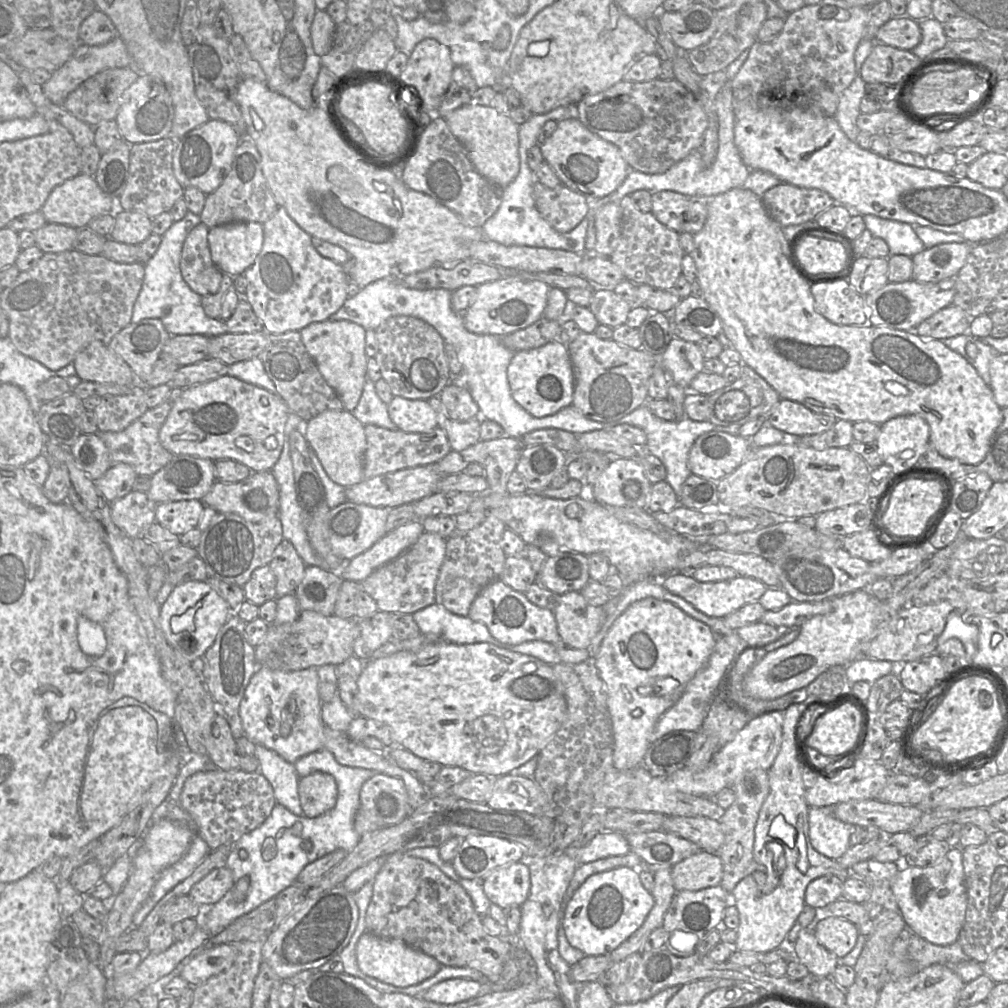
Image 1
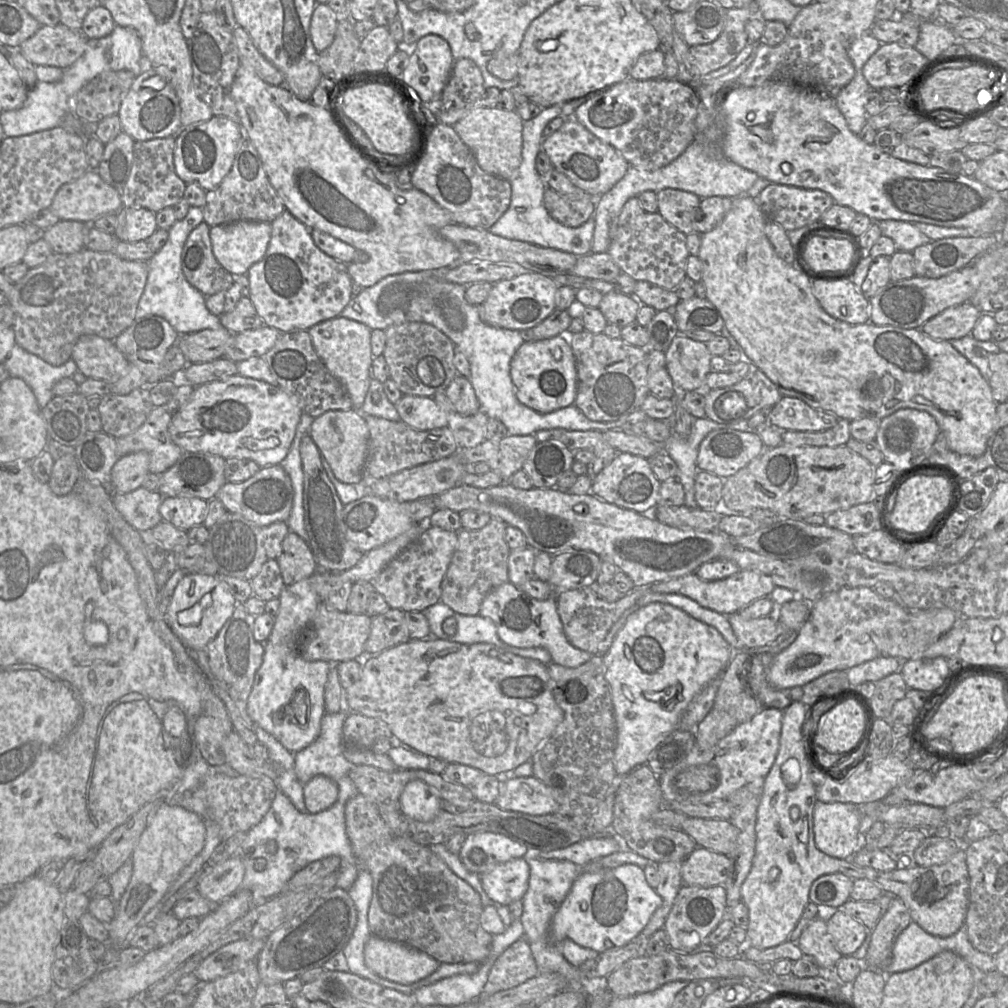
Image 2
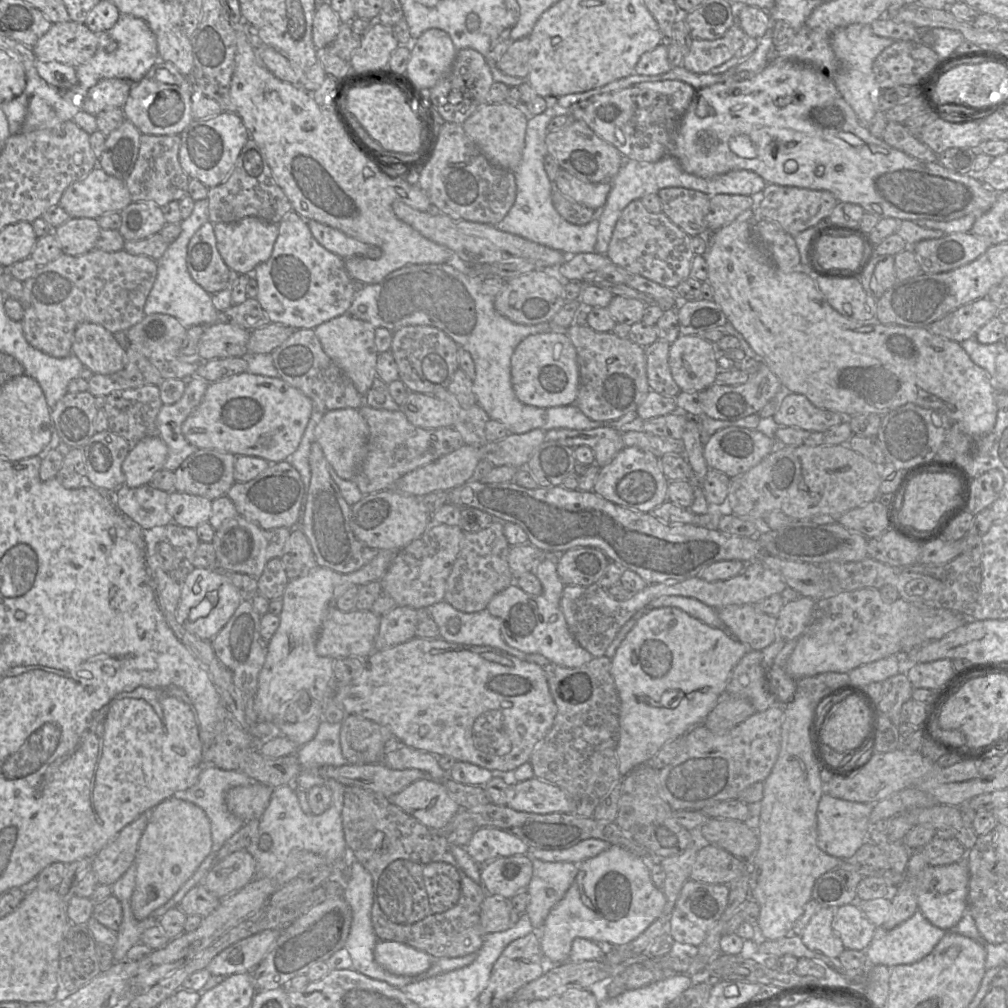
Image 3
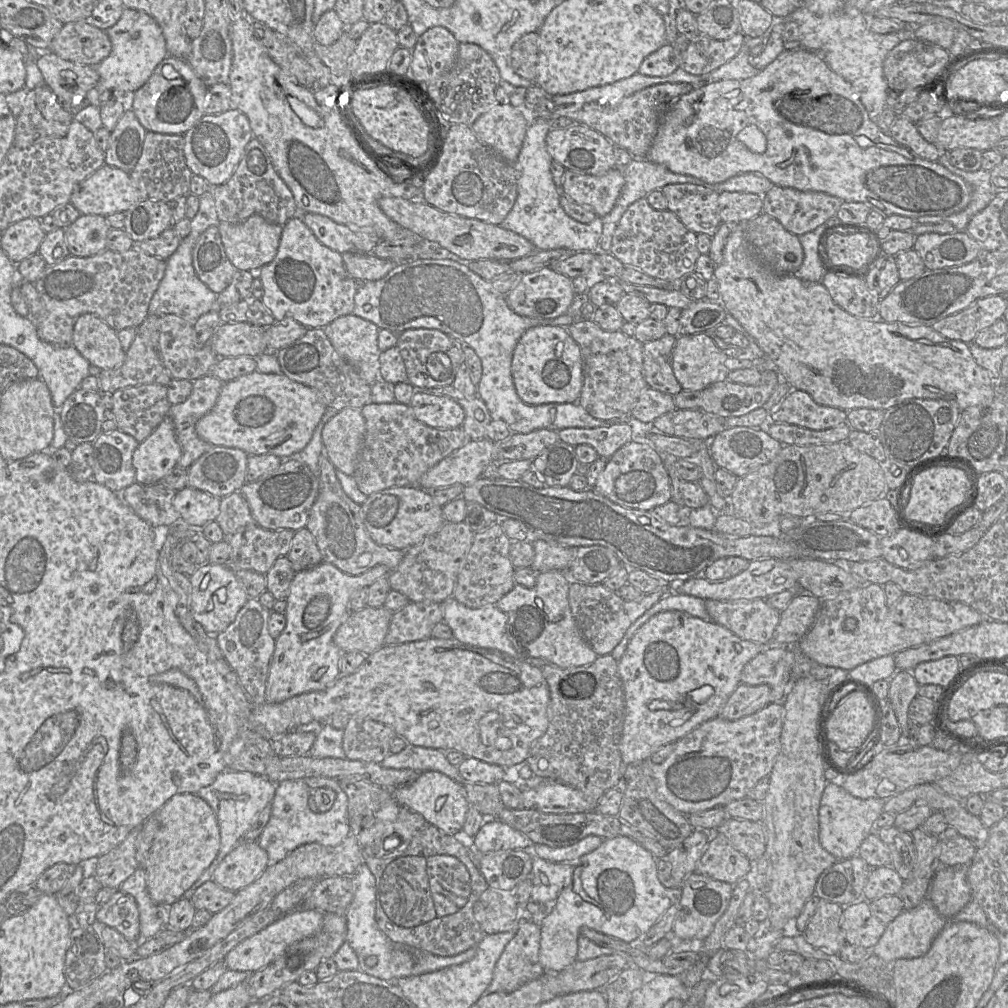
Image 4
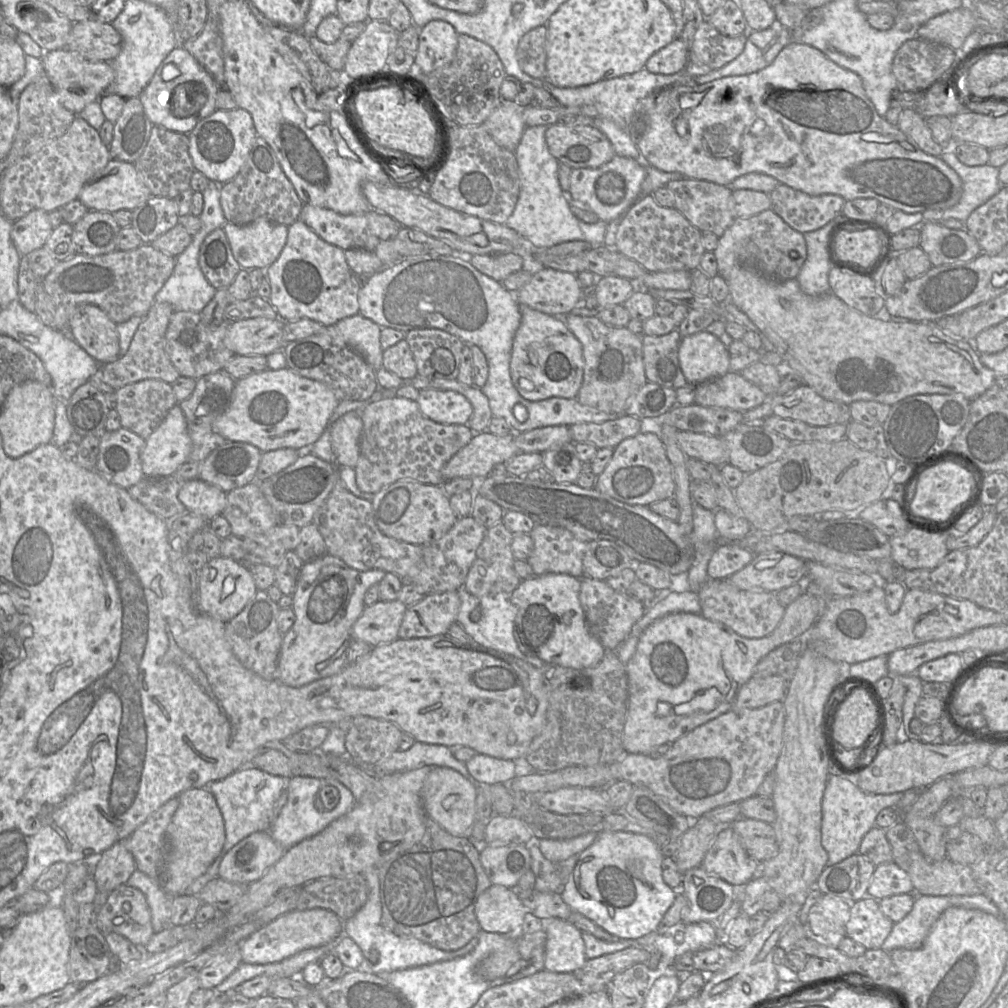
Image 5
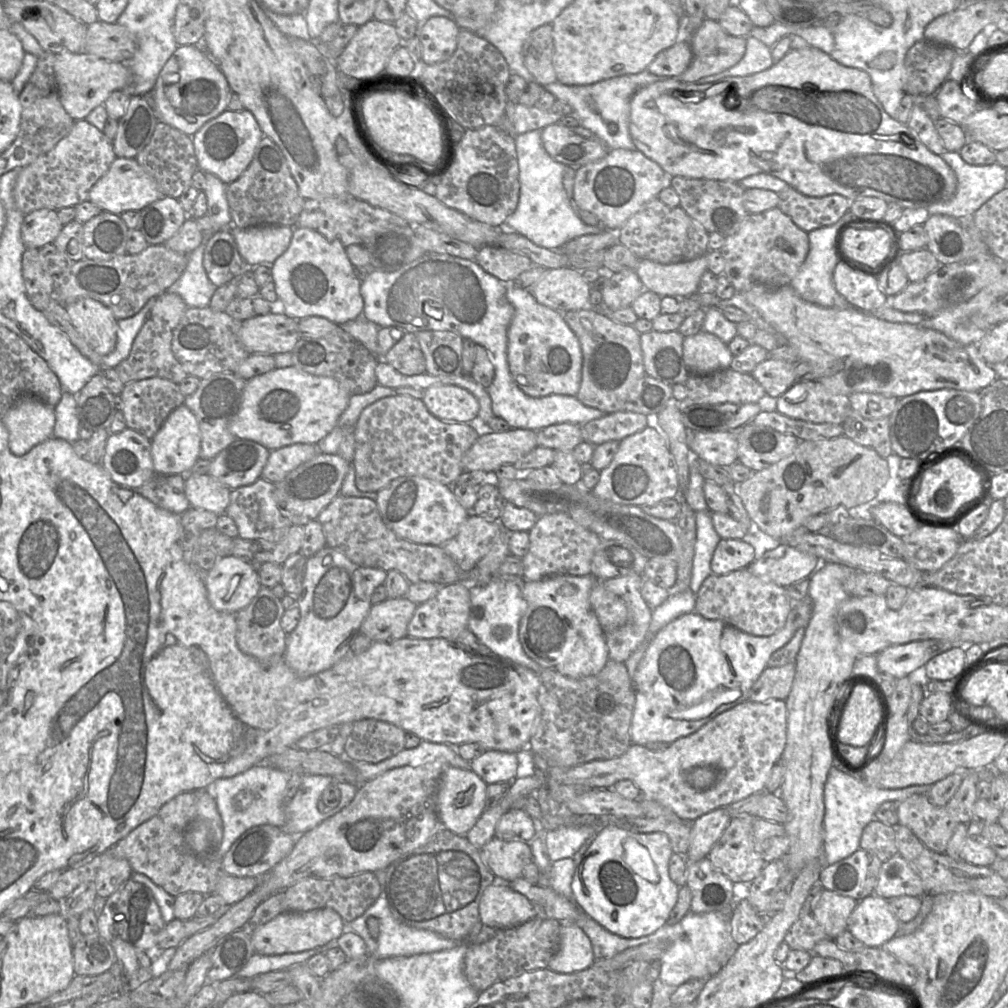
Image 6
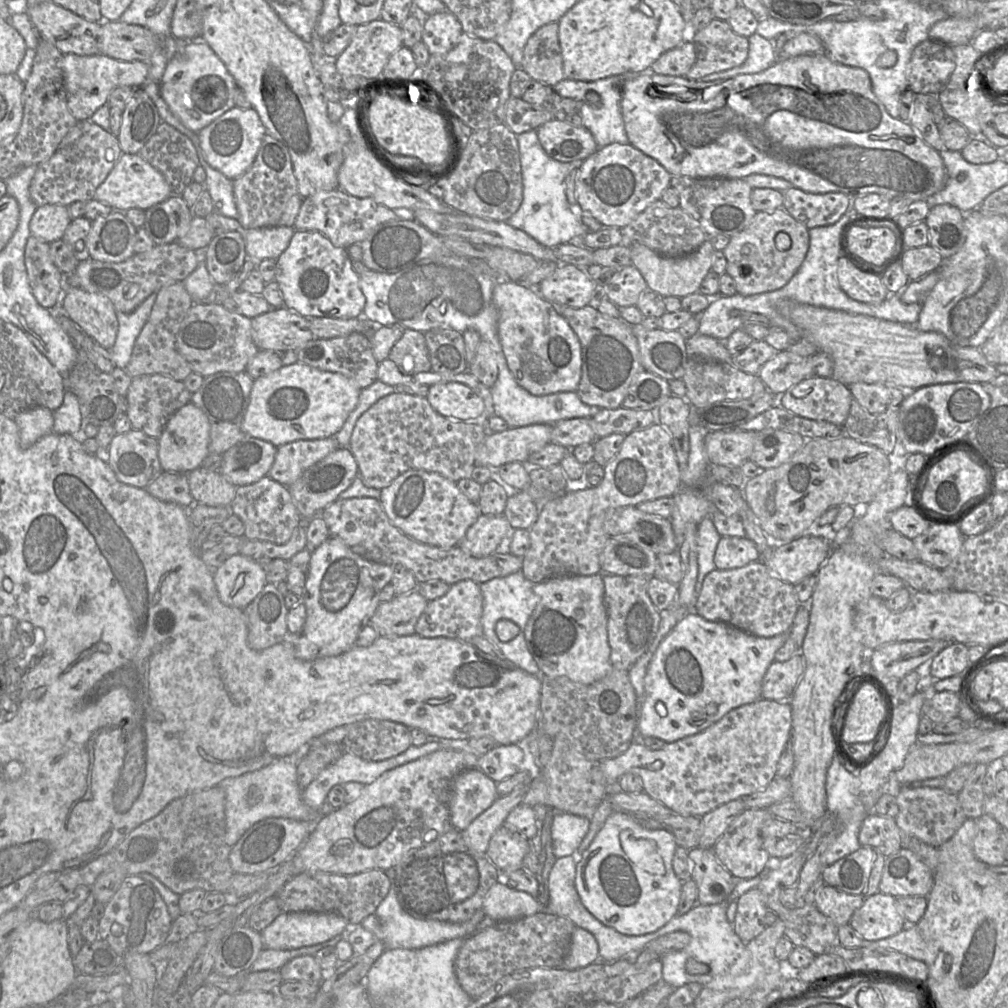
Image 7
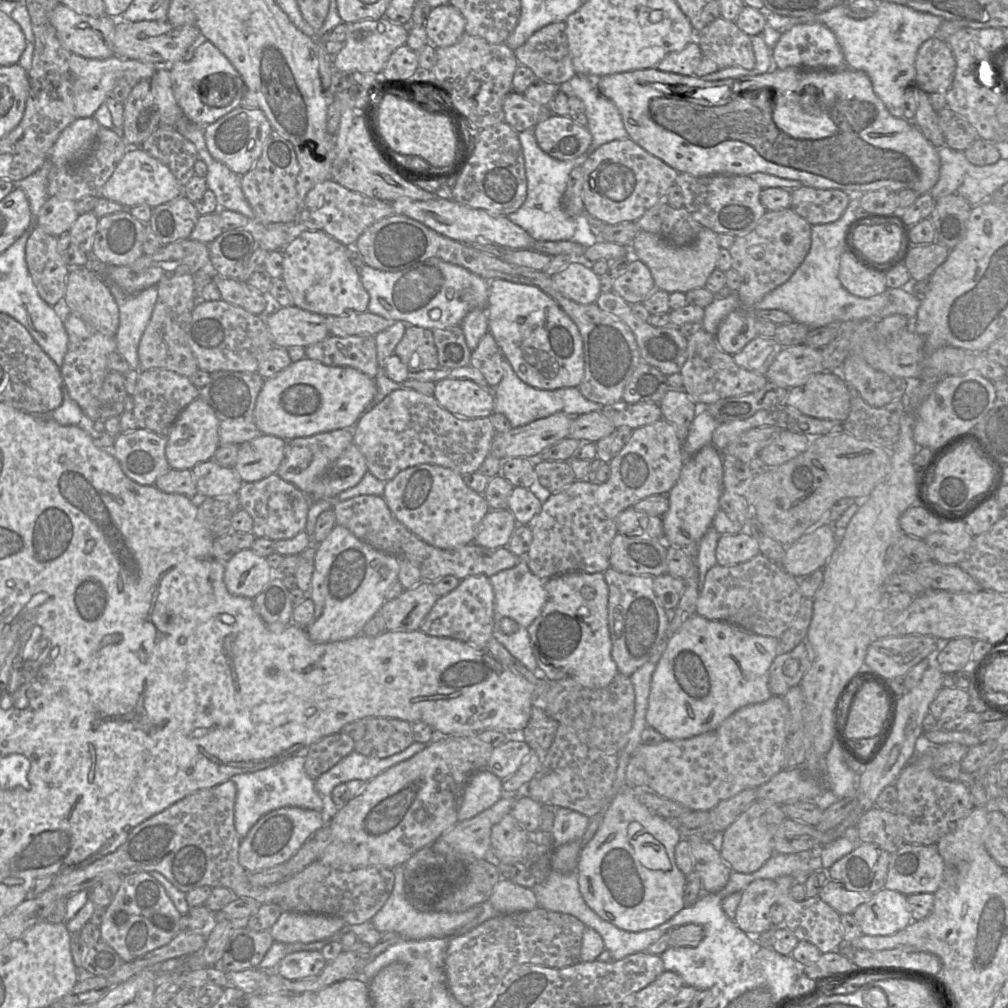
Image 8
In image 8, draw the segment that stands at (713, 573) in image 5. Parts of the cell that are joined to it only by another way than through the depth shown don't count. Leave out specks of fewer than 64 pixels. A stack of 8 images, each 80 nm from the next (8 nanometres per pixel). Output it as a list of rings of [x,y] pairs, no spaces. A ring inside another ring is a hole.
[[[747,531],[738,534],[721,535],[717,548],[717,564],[724,567],[747,562],[760,554],[757,540]]]

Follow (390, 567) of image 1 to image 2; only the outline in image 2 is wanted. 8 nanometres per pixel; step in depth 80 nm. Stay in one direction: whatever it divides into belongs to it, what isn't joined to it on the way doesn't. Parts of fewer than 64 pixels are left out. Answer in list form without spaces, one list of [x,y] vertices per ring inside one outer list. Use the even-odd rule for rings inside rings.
[[[436,526],[423,527],[422,533],[404,550],[402,550],[377,577],[370,580],[375,591],[380,593],[390,608],[405,612],[423,611],[436,604],[441,597],[441,583],[452,560],[458,544],[457,531],[447,531]]]

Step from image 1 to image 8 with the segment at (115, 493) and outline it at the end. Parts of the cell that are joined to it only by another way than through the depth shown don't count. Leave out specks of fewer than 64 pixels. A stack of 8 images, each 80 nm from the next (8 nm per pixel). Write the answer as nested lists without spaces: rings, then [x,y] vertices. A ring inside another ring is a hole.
[[[201,398],[192,401],[179,414],[167,438],[165,455],[171,469],[191,470],[198,463],[212,459],[219,443],[219,420],[213,409]]]

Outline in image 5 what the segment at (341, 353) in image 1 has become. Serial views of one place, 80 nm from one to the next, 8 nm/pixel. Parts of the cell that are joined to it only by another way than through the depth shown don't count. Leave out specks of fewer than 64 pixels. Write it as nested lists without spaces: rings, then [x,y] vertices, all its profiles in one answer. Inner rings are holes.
[[[360,314],[341,319],[335,324],[344,341],[377,371],[382,364],[381,326]]]

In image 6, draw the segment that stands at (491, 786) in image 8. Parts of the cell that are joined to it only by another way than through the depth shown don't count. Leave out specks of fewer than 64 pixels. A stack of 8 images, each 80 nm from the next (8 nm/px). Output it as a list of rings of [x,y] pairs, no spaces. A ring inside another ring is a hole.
[[[447,766],[442,773],[436,792],[436,807],[439,820],[450,831],[465,836],[486,809],[487,784],[472,771]]]

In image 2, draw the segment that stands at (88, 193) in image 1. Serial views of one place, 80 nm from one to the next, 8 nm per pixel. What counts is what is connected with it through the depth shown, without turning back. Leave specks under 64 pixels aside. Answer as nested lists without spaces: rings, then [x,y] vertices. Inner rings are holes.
[[[97,170],[62,185],[49,209],[60,220],[92,223],[98,217],[117,213],[121,208],[121,192],[107,184]]]

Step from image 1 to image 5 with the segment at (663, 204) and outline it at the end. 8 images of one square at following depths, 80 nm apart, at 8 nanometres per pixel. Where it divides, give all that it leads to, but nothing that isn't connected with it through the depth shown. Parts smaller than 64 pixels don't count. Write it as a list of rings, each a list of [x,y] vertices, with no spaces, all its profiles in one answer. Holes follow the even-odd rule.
[[[683,179],[670,181],[665,187],[675,196],[675,209],[680,211],[701,232],[711,232],[720,237],[736,219],[733,208],[733,191],[726,185],[705,180]]]

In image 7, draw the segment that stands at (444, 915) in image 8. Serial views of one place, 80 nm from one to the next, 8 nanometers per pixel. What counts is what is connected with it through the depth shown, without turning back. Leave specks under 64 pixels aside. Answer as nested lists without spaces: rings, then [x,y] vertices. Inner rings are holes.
[[[393,868],[384,872],[387,872],[391,879],[389,892],[375,912],[366,917],[361,922],[361,925],[366,930],[372,932],[378,940],[381,940],[385,944],[386,950],[396,948],[419,949],[443,943],[454,938],[467,938],[468,936],[477,933],[476,925],[485,917],[485,913],[482,909],[476,911],[470,919],[462,923],[452,923],[433,919],[416,919],[405,912],[398,901]]]

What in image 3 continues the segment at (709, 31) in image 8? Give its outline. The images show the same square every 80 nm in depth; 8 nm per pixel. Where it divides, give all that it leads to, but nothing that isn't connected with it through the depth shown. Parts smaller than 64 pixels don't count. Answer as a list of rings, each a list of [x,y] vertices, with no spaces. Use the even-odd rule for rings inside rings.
[[[737,19],[719,39],[693,39],[682,67],[695,74],[709,73],[711,69],[731,59],[744,46],[746,38]]]

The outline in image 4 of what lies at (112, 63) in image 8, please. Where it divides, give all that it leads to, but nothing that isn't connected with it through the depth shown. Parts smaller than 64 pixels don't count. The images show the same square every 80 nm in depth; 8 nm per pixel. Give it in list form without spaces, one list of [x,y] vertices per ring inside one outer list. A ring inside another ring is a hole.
[[[49,50],[40,52],[40,55],[36,58],[36,64],[43,75],[46,85],[55,93],[59,102],[66,109],[79,109],[88,91],[99,80],[95,66],[80,65],[64,60]]]

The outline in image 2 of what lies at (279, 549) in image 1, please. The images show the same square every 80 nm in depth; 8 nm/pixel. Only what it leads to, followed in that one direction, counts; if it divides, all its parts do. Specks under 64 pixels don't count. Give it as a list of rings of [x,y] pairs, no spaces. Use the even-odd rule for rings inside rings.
[[[289,531],[283,539],[282,552],[276,561],[285,585],[301,581],[318,569],[310,545],[292,531]]]

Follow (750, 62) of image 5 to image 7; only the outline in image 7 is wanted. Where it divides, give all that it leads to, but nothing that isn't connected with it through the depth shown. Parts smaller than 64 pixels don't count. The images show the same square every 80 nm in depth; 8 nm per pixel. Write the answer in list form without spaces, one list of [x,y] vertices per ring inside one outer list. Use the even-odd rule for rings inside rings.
[[[754,33],[748,37],[748,41],[748,57],[742,65],[703,76],[699,80],[701,82],[710,82],[714,80],[726,80],[742,74],[763,72],[776,63],[779,59],[775,54],[770,40]]]

